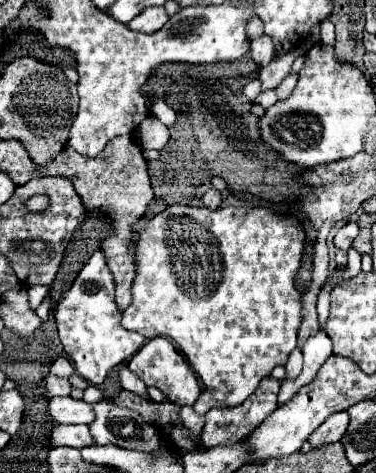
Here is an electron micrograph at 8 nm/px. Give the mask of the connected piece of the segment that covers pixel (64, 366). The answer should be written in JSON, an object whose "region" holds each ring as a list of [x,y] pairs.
{"region":[[[59,357],[55,363],[51,363],[47,367],[47,373],[59,375],[59,377],[71,377],[75,373],[75,369],[73,369],[73,363],[67,357]]]}

